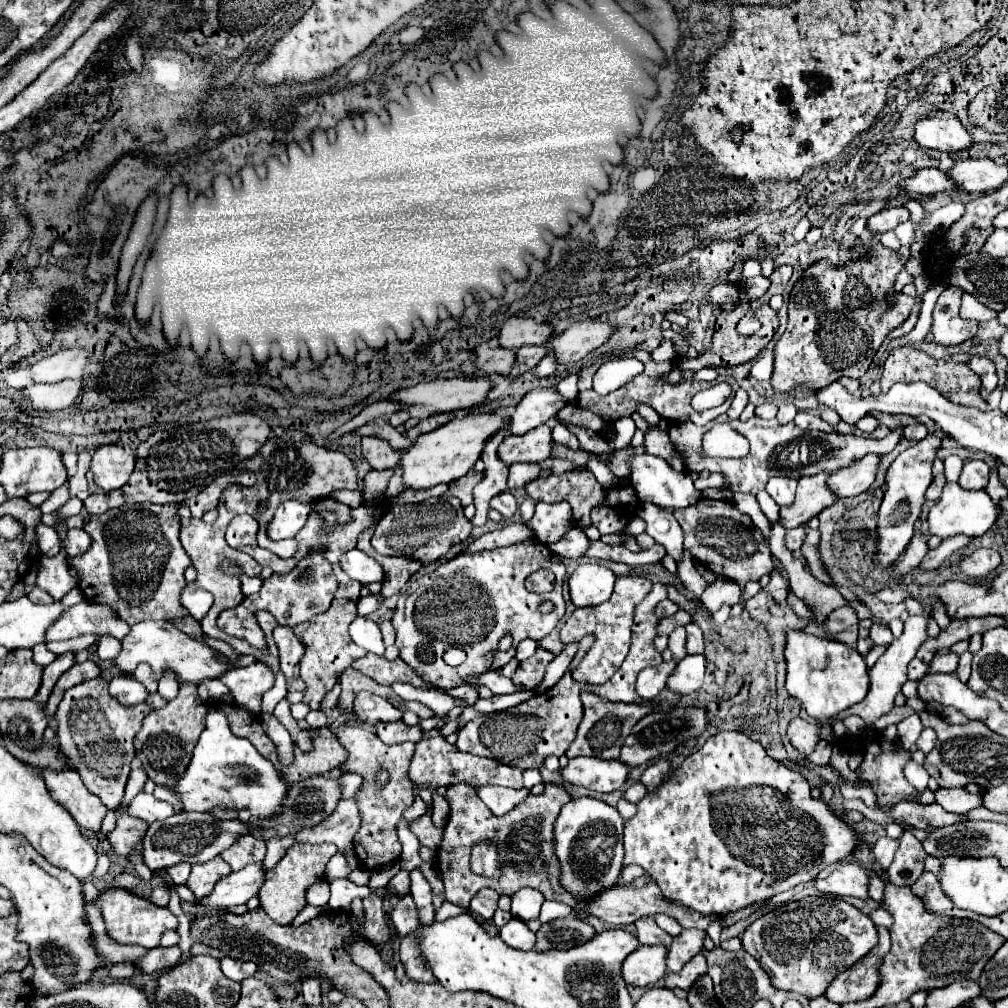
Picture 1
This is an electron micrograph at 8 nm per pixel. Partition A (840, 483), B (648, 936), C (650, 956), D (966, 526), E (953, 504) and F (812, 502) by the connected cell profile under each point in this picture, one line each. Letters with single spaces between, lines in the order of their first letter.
A
B
C
D E
F

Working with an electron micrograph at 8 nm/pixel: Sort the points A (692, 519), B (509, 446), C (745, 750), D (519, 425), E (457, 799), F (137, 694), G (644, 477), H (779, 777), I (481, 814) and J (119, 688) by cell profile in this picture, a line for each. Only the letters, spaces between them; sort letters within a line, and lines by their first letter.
A
B
C H
D
E I
F J
G

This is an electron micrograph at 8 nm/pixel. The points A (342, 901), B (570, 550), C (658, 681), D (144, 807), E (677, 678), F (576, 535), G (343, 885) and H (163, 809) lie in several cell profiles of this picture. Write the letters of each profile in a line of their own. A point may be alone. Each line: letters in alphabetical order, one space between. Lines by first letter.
A G
B F
C
D H
E

